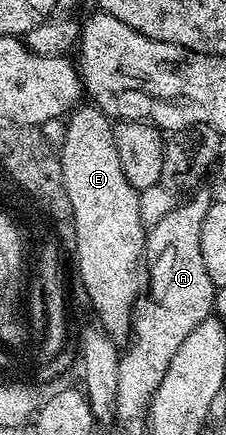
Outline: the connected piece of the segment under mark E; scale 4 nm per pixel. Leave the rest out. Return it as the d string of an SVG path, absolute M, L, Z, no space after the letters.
M94 105L84 106L77 106L67 116L66 141L58 148L64 188L71 194L79 228L80 244L75 247L74 257L80 265L84 291L92 298L92 307L100 318L97 319L99 326L117 345L124 345L132 334L134 312L142 291L146 228L138 213L139 194L130 181L126 181L126 173L118 157L113 120Z

